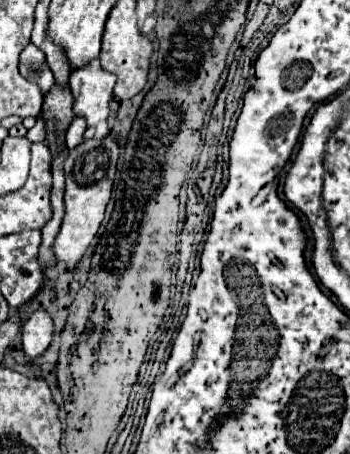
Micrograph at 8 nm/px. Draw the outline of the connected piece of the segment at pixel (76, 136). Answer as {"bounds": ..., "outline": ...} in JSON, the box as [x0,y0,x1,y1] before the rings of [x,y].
{"bounds":[67,119,85,149],"outline":[[[73,119],[69,129],[67,129],[67,147],[73,149],[73,147],[79,145],[83,141],[83,133],[85,133],[85,119]]]}

